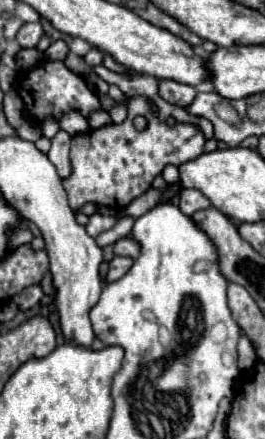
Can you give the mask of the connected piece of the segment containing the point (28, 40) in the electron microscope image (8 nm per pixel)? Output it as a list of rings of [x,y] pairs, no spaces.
[[[27,22],[21,26],[21,30],[17,34],[17,42],[21,48],[35,48],[41,36],[43,36],[41,24],[39,22]]]

